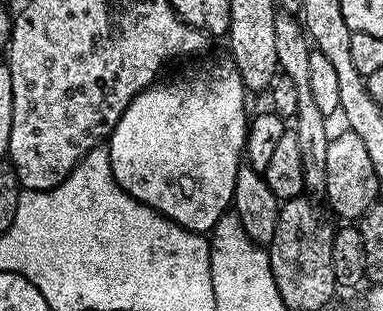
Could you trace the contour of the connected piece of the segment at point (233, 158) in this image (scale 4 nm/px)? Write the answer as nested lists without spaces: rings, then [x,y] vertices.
[[[230,60],[212,62],[209,66],[200,66],[197,70],[186,71],[181,78],[172,78],[169,82],[164,81],[160,80],[151,86],[147,86],[138,96],[134,96],[134,100],[130,100],[126,112],[122,112],[118,124],[112,129],[112,133],[106,139],[108,155],[110,156],[110,168],[112,169],[114,180],[127,194],[134,196],[134,200],[138,200],[147,206],[153,206],[159,214],[166,216],[172,222],[176,222],[182,228],[195,230],[197,234],[207,235],[214,228],[214,224],[218,224],[220,217],[229,213],[232,206],[234,180],[236,179],[238,168],[242,164],[244,137],[248,134],[250,114],[249,111],[244,111],[246,91],[236,66]]]

